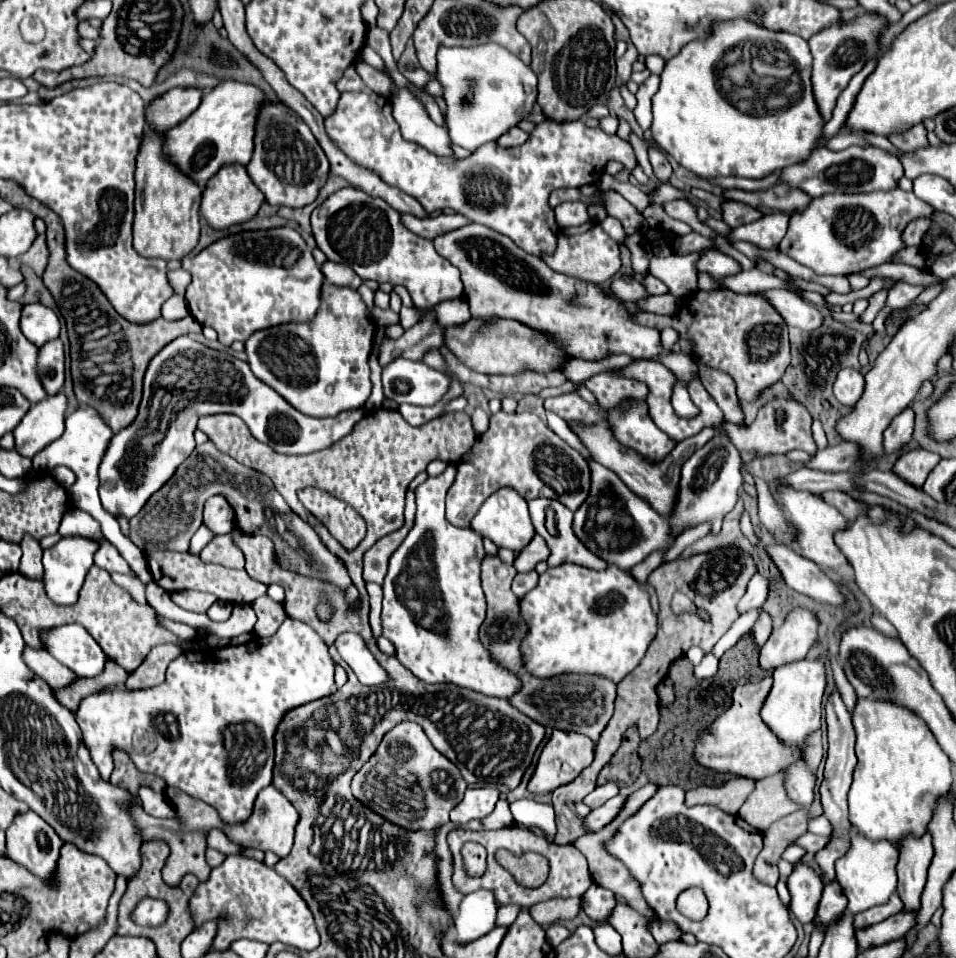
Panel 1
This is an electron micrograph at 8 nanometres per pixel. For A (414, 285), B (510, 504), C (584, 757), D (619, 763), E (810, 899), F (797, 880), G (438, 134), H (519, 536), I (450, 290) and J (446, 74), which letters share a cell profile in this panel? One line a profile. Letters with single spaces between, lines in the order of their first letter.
A I
B H
C
D
E F
G
J

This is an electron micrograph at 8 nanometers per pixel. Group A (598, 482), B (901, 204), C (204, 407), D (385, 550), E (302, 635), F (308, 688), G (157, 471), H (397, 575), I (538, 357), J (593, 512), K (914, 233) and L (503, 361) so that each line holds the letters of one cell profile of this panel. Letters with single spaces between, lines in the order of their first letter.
A J
B
C G
D
E F
H
I L
K

